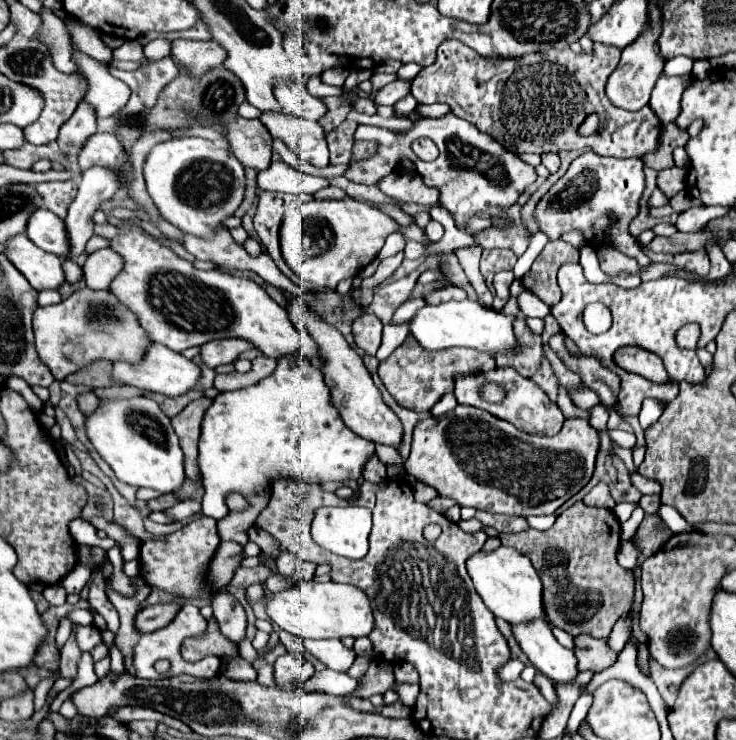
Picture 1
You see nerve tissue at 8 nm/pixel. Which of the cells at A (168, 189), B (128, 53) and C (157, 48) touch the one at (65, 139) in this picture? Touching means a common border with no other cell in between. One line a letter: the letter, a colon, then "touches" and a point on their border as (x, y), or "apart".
A: apart
B: apart
C: apart

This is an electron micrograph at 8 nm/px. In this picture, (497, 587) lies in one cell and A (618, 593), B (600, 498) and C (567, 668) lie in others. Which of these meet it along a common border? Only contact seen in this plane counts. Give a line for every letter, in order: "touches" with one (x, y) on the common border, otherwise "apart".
A: touches (536, 573)
B: apart
C: touches (527, 621)

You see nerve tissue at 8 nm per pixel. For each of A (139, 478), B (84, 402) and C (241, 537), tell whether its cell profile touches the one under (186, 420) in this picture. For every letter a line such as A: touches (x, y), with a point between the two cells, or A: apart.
A: touches (180, 446)
B: apart
C: touches (255, 493)

